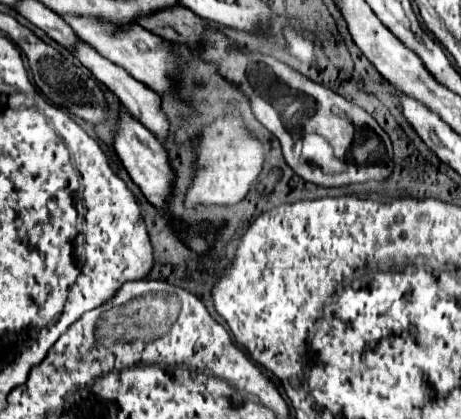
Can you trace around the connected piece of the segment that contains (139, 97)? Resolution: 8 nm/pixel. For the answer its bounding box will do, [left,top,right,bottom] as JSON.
[69,40,169,138]

